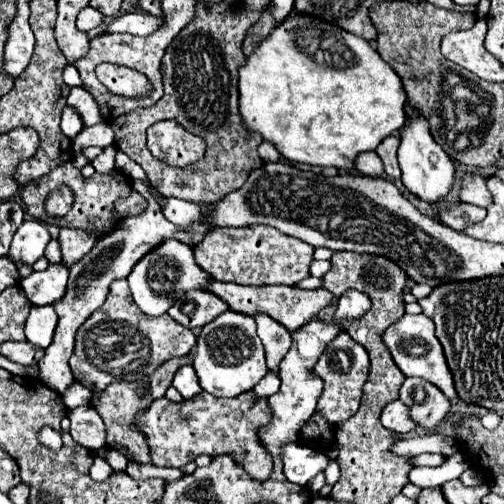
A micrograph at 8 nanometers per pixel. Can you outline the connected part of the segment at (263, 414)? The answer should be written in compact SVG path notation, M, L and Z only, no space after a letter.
M200 393L192 401L172 403L166 397L150 403L146 411L136 413L136 427L144 433L152 465L158 467L182 467L194 457L206 453L210 457L232 453L240 459L240 465L256 479L268 479L272 469L272 459L268 451L258 443L256 429L270 421L270 411L266 399L254 401L254 393L242 393L234 399L212 397L210 393Z

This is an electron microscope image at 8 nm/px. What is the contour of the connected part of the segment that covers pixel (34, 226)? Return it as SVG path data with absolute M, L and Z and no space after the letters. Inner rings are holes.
M26 219L14 233L12 245L6 253L6 257L12 263L24 263L24 265L34 265L42 255L44 249L50 241L50 233L46 225L40 225L40 221Z

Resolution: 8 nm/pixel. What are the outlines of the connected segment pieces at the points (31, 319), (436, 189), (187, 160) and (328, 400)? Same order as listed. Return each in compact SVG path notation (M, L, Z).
M52 305L32 307L26 321L26 339L38 347L48 347L54 337L58 317Z
M408 115L408 125L402 131L402 143L398 149L398 163L400 163L400 171L402 171L400 181L414 197L428 201L428 203L438 203L450 195L456 169L454 169L452 159L432 139L428 121L424 121L424 117Z
M158 121L148 129L148 149L168 165L186 167L204 157L206 145L200 137L180 129L176 121Z
M338 333L324 349L324 353L320 355L316 367L312 369L316 377L320 377L324 381L324 389L322 395L318 397L318 407L316 411L330 423L330 425L338 425L340 421L352 417L352 413L356 413L356 409L360 407L360 393L362 393L362 385L368 377L368 369L370 369L370 361L368 361L368 353L362 345L358 345L348 333Z

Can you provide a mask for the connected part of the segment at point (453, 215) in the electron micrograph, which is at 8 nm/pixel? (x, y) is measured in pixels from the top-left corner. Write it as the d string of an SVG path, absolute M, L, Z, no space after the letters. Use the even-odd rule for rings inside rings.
M460 203L460 205L444 209L440 213L440 221L456 231L464 231L468 225L480 223L484 217L486 217L486 209L480 209L480 207L468 205L468 203Z

